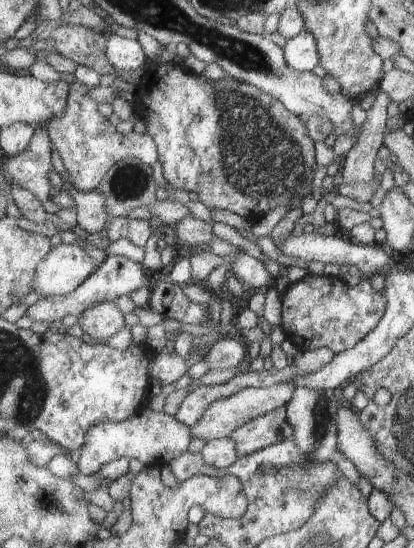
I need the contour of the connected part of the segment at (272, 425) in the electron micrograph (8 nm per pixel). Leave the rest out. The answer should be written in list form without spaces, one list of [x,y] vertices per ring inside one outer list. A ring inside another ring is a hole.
[[[286,407],[250,420],[235,429],[230,437],[235,440],[241,457],[263,450],[265,447],[293,439],[294,426],[287,416]]]

